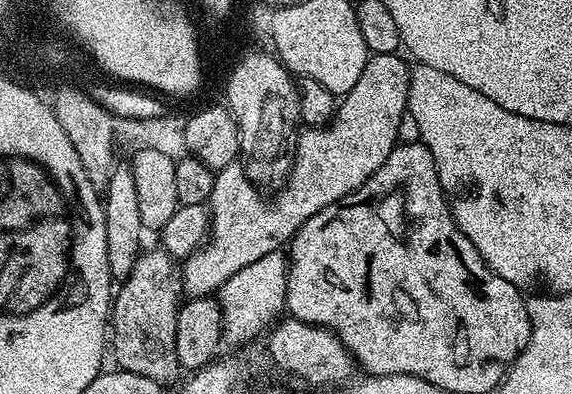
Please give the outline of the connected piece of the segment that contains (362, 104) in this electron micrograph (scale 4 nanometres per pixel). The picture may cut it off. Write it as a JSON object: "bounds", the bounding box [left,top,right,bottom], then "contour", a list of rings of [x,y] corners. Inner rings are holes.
{"bounds":[180,54,410,299],"contour":[[[401,54],[370,55],[364,65],[364,73],[360,73],[360,81],[352,85],[348,94],[341,96],[334,112],[334,118],[325,127],[306,127],[296,135],[296,151],[294,168],[289,168],[284,182],[277,188],[275,199],[265,199],[256,186],[255,180],[248,174],[241,162],[235,161],[220,168],[214,177],[212,197],[209,201],[212,216],[212,230],[205,243],[192,252],[180,263],[180,282],[182,290],[189,298],[205,299],[221,292],[224,281],[244,269],[244,265],[252,265],[252,261],[260,261],[260,257],[268,257],[268,253],[282,251],[294,238],[294,234],[320,209],[347,199],[353,191],[358,191],[384,161],[388,161],[388,153],[398,146],[400,121],[408,113],[410,106],[410,68],[409,62],[401,59]]]}

